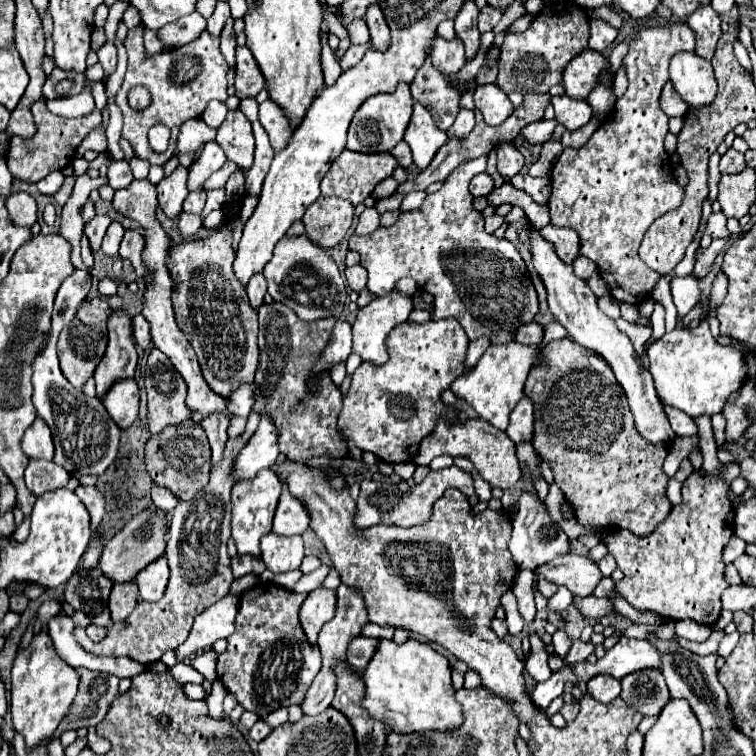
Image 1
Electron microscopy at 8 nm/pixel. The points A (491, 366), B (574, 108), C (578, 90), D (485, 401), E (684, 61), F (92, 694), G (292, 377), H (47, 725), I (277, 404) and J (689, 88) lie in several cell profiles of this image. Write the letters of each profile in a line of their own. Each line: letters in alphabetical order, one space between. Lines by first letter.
A D
B
C
E J
F
G I
H

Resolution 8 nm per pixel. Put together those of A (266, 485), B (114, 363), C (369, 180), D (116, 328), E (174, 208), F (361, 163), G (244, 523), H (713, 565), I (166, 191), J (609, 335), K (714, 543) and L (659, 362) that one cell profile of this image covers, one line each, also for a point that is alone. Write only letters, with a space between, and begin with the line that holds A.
A G
B D
C F
E I
H K
J
L

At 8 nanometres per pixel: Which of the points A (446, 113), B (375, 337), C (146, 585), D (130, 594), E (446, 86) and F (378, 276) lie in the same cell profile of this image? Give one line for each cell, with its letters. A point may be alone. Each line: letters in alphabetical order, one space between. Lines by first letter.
A E
B
C
D
F

